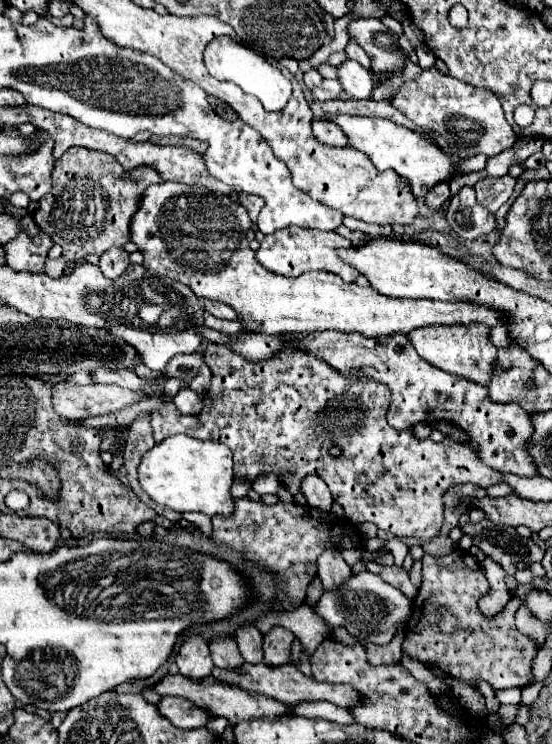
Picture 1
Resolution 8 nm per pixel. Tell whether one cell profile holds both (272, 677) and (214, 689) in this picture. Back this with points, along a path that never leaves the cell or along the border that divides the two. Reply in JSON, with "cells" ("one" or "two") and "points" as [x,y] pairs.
{"cells":"two","points":[[212,675],[213,678],[225,681],[227,684],[236,685],[236,687],[245,689],[247,692],[262,694],[289,706]]}

